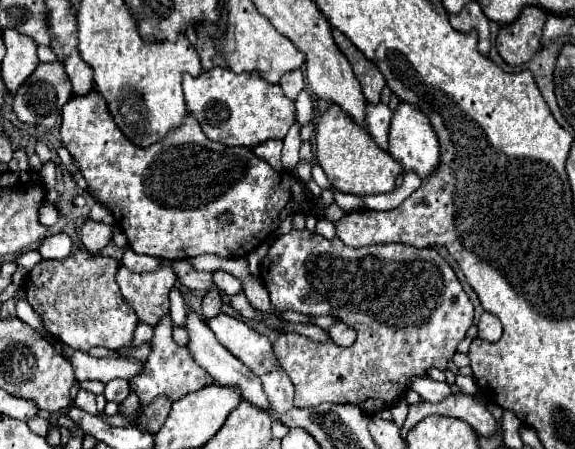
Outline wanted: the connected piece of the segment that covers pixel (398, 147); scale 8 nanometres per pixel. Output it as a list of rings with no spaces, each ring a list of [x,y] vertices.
[[[399,103],[397,109],[393,111],[391,119],[391,129],[389,129],[389,153],[403,163],[405,171],[415,171],[423,177],[427,177],[437,165],[439,165],[439,143],[437,135],[423,111],[415,107],[413,103]]]

